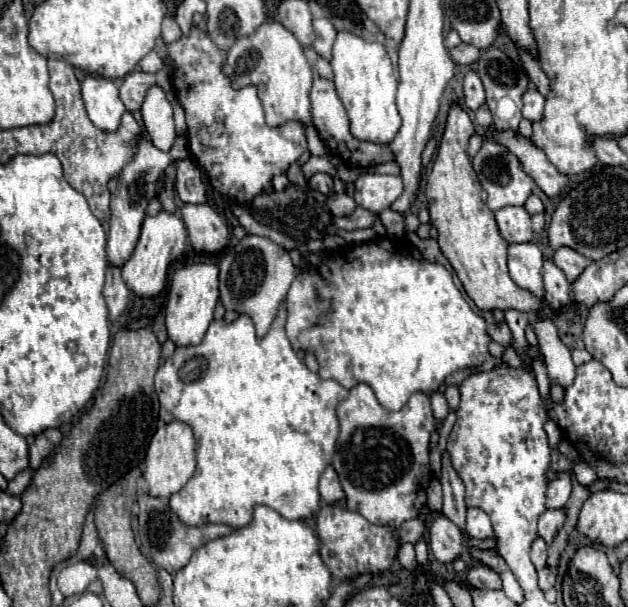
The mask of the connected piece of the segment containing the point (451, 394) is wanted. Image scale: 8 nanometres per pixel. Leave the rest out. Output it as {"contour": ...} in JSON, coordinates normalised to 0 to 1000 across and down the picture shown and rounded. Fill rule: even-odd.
{"contour":[[[713,636],[713,639],[707,643],[707,652],[710,652],[710,662],[713,662],[713,672],[717,672],[717,675],[729,675],[729,666],[732,666],[729,636]]]}

